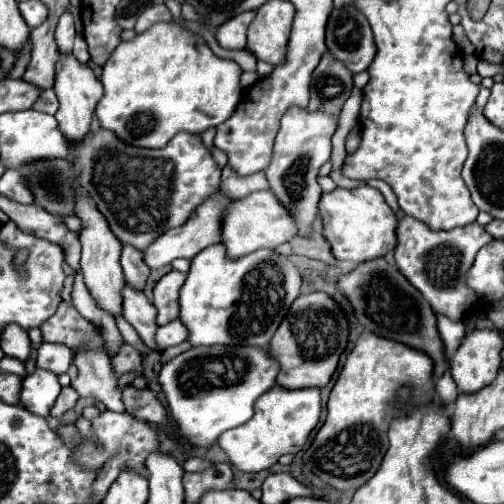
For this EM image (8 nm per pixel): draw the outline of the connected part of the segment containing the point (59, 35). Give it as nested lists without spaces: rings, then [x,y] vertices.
[[[65,12],[57,24],[57,32],[55,32],[57,44],[59,44],[59,52],[71,52],[73,48],[73,40],[75,40],[75,26],[73,26],[73,14]]]

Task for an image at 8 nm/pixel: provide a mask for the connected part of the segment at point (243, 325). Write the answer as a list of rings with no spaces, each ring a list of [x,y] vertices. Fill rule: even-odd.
[[[213,244],[191,260],[191,270],[179,296],[179,318],[189,328],[193,346],[269,346],[289,306],[301,294],[299,290],[301,274],[287,256],[275,250],[255,250],[245,258],[229,258],[223,244]]]

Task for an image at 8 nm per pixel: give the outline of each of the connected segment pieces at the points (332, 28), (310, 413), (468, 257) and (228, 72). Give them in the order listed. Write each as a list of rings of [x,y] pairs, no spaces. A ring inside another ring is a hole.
[[[349,2],[343,8],[333,8],[327,22],[327,48],[329,52],[345,62],[353,74],[363,72],[375,58],[375,42],[369,20],[355,10]]]
[[[273,386],[267,394],[257,398],[253,418],[239,428],[227,430],[217,440],[225,450],[229,462],[241,472],[261,472],[269,470],[283,454],[297,454],[321,416],[321,390],[319,388],[299,388],[287,390],[283,386]]]
[[[403,216],[397,226],[395,262],[401,274],[423,294],[423,298],[433,306],[437,314],[443,314],[451,320],[463,320],[479,306],[479,300],[473,298],[465,286],[465,270],[469,270],[473,264],[477,250],[491,240],[493,236],[489,236],[487,230],[477,222],[445,232],[431,230],[427,224],[415,220],[413,216]]]
[[[157,22],[129,42],[121,42],[103,66],[103,98],[97,104],[97,118],[103,128],[113,130],[121,140],[141,148],[163,148],[175,134],[201,134],[225,122],[241,100],[241,68],[233,60],[223,60],[211,52],[207,42],[187,30],[181,22]]]

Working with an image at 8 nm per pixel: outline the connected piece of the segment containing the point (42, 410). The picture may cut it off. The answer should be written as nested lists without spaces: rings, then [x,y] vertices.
[[[35,368],[35,372],[31,376],[23,378],[19,406],[25,406],[29,412],[35,412],[37,416],[47,418],[59,392],[61,392],[59,376],[49,370]]]

